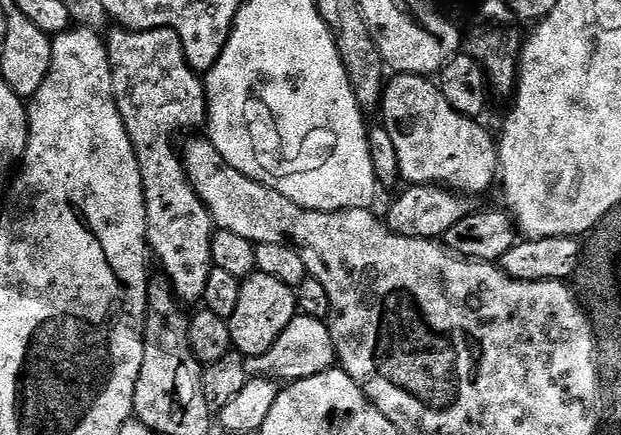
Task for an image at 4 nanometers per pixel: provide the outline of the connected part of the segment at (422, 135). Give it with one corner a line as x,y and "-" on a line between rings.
437,81
427,82
427,86
387,85
382,93
380,122
392,136
396,160
400,160
401,181
463,190
466,194
484,193
493,182
495,185
500,174
495,135
490,135
478,120
454,110

